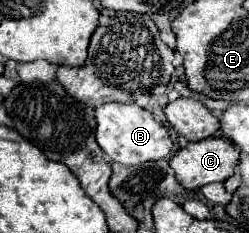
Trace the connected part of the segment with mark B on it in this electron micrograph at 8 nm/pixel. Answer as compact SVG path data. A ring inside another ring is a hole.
M109 102L103 104L95 110L95 120L97 120L97 144L109 156L113 162L133 166L133 164L143 164L147 160L159 160L169 156L173 142L169 138L169 130L157 122L149 110L137 106L137 104L119 104L119 102Z

